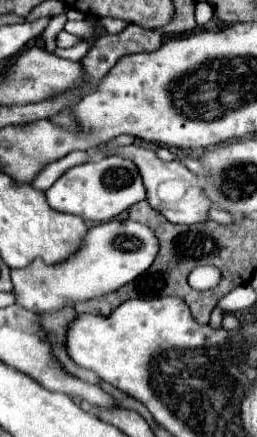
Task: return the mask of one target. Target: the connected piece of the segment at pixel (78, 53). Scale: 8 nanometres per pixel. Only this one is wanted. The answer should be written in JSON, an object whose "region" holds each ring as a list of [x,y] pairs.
{"region":[[[82,40],[80,44],[76,44],[74,48],[66,48],[66,50],[62,50],[62,48],[56,48],[54,50],[54,54],[56,56],[60,56],[60,58],[68,58],[68,60],[74,60],[74,62],[80,62],[86,54],[88,54],[88,42],[86,40]]]}

